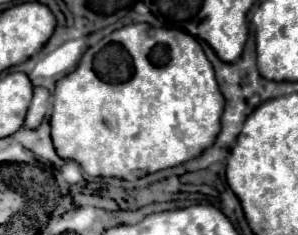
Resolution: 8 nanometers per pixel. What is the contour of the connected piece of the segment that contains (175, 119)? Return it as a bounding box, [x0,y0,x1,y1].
[51,24,225,182]

